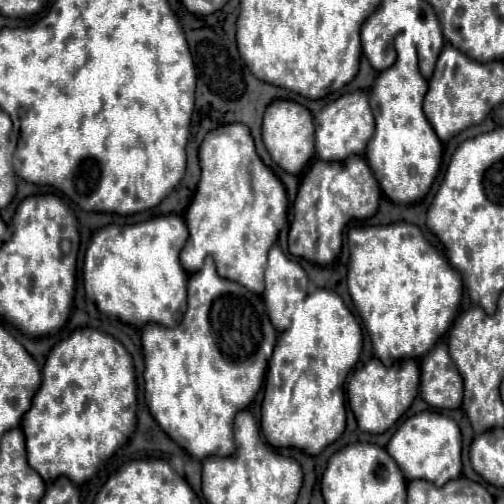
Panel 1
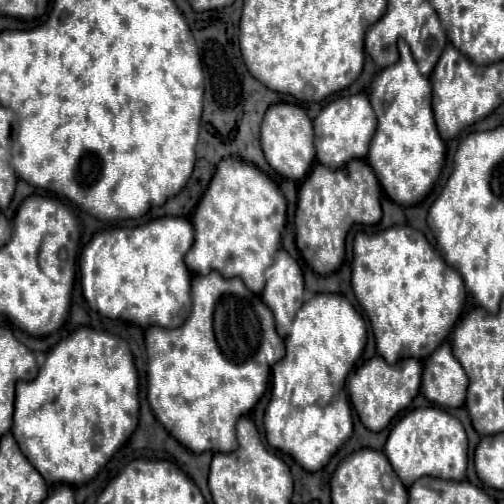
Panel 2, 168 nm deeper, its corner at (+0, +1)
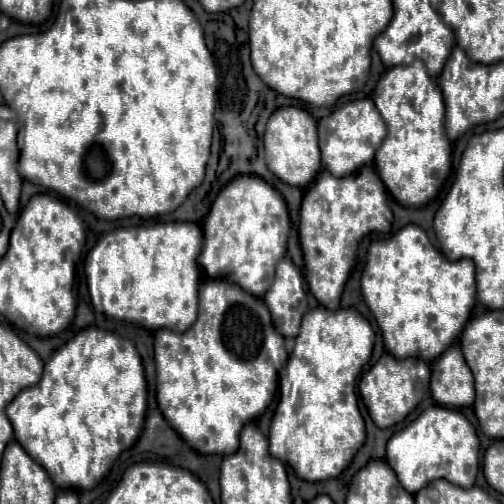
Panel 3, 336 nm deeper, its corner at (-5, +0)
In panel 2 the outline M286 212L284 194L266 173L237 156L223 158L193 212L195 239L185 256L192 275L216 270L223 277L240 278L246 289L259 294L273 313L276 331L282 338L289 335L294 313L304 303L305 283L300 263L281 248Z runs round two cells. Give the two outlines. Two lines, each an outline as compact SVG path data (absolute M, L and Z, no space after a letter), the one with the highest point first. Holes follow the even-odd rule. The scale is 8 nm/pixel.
M237 156L223 158L191 221L195 239L186 253L191 274L206 275L216 270L223 277L238 277L251 293L262 294L265 271L281 248L281 236L287 225L287 201L278 184L253 163Z
M283 248L276 252L272 264L265 271L261 300L273 313L276 331L282 338L289 335L294 313L304 303L302 271L300 263Z

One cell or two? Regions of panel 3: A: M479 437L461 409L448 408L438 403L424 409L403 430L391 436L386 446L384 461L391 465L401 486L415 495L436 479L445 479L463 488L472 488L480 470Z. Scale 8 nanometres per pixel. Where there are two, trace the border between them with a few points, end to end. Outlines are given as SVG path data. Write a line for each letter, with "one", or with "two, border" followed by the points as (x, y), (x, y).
A: one

